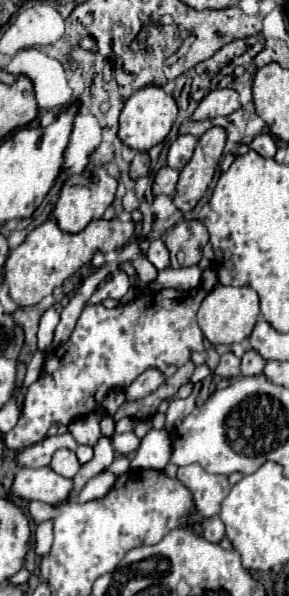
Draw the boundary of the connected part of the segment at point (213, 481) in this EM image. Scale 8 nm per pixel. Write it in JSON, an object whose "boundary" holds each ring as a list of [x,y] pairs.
{"boundary":[[[199,463],[177,469],[177,479],[191,491],[201,517],[219,515],[221,501],[229,495],[231,485],[225,475],[211,475]]]}

